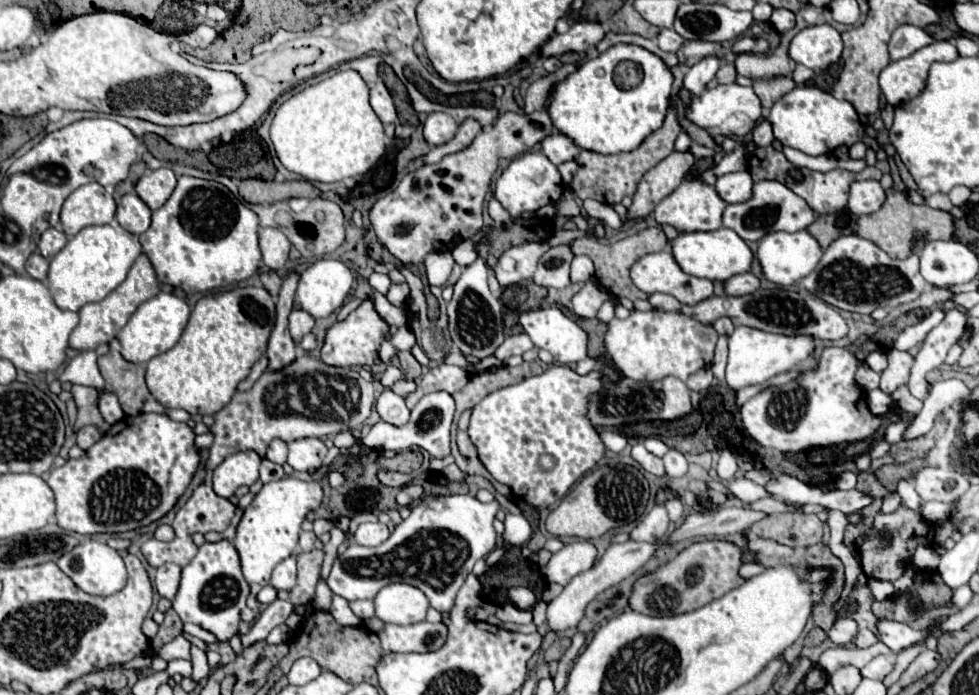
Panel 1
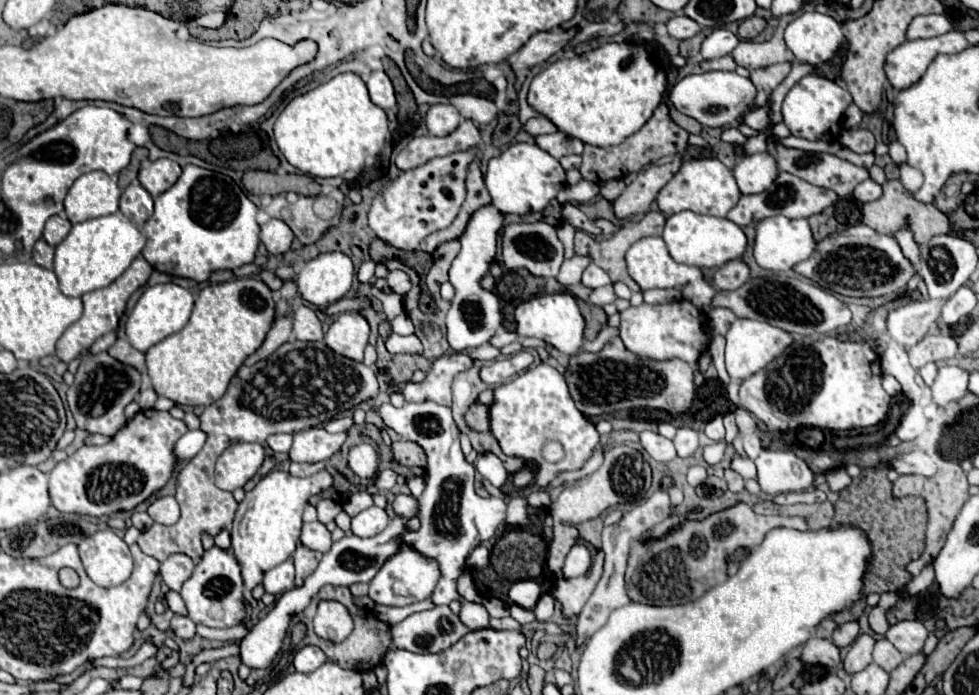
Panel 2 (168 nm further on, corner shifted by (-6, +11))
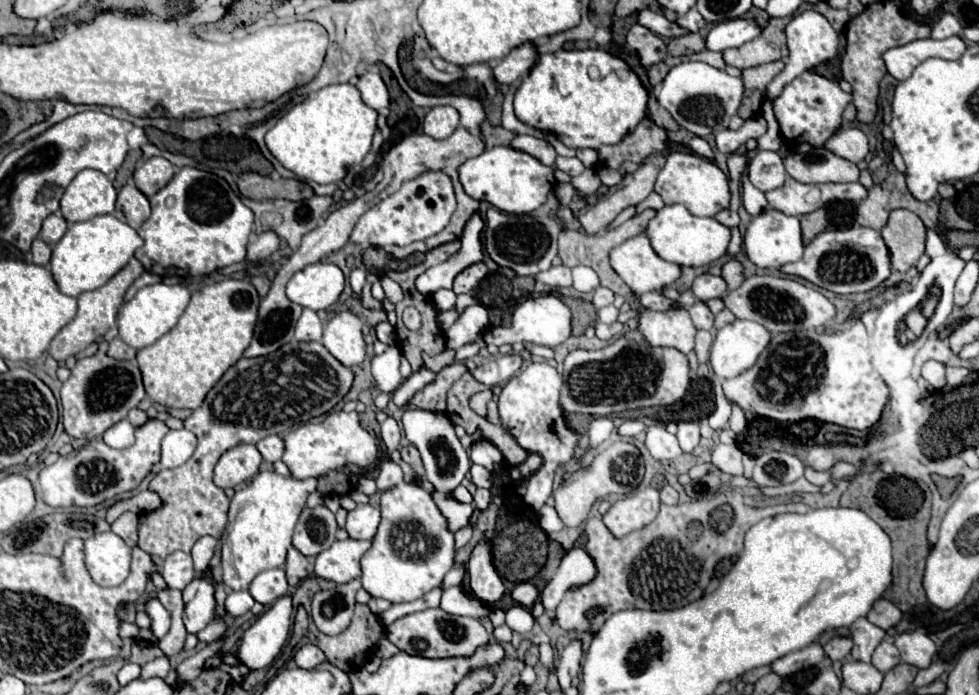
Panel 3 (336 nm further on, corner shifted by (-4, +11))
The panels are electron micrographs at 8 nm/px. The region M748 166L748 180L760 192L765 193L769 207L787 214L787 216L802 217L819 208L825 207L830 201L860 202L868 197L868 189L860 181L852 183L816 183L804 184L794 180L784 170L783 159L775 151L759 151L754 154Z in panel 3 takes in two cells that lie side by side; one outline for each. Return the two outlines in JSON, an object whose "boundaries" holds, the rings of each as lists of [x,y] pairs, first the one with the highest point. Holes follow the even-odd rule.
{"boundaries":[[[[775,151],[756,152],[749,165],[748,180],[763,193],[784,185],[788,177],[783,159]]],[[[788,176],[784,185],[765,192],[765,195],[769,207],[787,216],[802,217],[825,207],[830,201],[860,202],[868,197],[868,189],[860,181],[804,184]]]]}

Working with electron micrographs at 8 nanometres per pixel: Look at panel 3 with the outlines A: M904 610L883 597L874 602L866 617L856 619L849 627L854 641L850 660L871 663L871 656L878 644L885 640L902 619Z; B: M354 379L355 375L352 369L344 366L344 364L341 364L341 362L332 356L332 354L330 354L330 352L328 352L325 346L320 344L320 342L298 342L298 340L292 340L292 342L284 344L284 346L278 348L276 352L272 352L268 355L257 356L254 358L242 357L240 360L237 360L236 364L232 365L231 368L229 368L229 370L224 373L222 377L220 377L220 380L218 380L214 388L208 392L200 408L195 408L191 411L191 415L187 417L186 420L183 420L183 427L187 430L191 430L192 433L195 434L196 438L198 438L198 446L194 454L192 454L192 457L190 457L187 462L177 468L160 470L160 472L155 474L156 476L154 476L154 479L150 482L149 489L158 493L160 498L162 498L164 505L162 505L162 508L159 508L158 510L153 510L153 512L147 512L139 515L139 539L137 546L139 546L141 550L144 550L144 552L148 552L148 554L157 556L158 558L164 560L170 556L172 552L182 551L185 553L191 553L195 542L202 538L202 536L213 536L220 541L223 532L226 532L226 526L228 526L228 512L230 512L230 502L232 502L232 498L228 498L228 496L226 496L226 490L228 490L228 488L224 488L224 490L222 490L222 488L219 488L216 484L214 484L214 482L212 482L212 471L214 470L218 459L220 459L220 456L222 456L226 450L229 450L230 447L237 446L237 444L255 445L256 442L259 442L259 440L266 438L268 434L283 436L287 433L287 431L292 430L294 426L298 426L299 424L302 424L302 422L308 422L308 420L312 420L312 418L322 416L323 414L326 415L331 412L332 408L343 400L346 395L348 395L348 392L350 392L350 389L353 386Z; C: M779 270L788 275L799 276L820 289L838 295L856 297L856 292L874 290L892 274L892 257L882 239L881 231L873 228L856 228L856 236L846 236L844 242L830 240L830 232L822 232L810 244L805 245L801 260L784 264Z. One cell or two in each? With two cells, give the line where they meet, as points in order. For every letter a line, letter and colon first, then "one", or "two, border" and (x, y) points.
A: two, border (864, 617), (877, 627), (881, 627), (888, 632)
B: one
C: one

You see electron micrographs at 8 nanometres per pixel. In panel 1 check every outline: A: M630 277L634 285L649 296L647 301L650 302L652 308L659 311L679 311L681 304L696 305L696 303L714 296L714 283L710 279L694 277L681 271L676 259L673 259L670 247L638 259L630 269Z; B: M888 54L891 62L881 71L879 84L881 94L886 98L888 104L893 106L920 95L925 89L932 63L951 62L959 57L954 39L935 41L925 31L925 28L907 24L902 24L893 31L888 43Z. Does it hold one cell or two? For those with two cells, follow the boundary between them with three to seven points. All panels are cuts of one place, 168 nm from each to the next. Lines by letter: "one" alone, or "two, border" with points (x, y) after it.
A: two, border (649, 296), (655, 292), (664, 292), (671, 294), (680, 304)
B: two, border (935, 41), (925, 44), (908, 56), (891, 62)

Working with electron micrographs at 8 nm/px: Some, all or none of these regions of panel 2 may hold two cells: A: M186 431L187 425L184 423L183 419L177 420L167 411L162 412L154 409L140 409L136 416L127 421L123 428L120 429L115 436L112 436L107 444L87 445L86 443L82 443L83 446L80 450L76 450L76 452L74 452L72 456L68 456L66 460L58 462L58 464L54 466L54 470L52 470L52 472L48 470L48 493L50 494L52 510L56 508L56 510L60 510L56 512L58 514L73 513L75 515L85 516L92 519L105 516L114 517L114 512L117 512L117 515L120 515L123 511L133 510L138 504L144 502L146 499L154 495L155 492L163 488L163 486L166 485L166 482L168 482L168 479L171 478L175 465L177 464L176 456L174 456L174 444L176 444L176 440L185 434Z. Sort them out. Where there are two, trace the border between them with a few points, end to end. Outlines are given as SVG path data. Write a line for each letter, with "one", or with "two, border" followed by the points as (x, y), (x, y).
A: one

